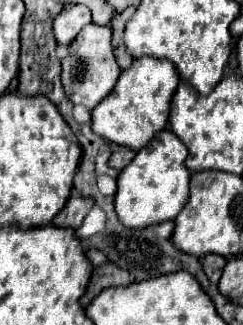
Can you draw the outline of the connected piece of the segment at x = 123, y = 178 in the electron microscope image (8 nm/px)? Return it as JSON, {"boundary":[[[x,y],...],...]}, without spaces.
{"boundary":[[[163,129],[147,147],[137,151],[133,161],[119,173],[115,191],[115,211],[125,227],[141,229],[171,221],[183,209],[189,195],[189,171],[183,167],[187,149],[175,133]]]}

